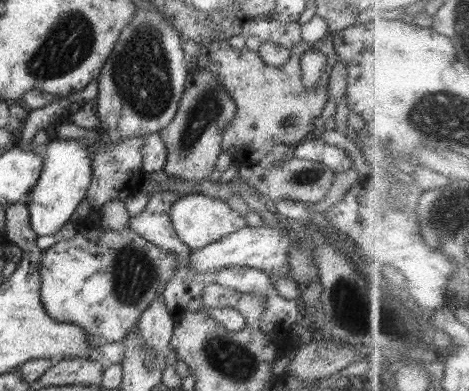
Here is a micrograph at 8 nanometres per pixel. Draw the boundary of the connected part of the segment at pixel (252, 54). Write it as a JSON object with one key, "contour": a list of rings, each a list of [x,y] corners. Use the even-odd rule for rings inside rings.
{"contour":[[[328,34],[321,41],[309,43],[301,40],[290,49],[290,60],[281,67],[267,65],[256,51],[247,48],[236,49],[223,37],[210,39],[207,45],[200,46],[200,54],[188,61],[189,74],[193,72],[193,62],[214,73],[216,80],[222,83],[224,90],[236,102],[233,119],[226,125],[221,149],[223,153],[235,159],[234,164],[257,165],[259,159],[279,144],[299,144],[308,138],[316,127],[316,119],[330,99],[327,87],[331,68],[339,64],[338,55],[333,45],[333,35]],[[309,50],[320,51],[327,56],[326,70],[321,79],[311,88],[302,85],[300,57]]]}

